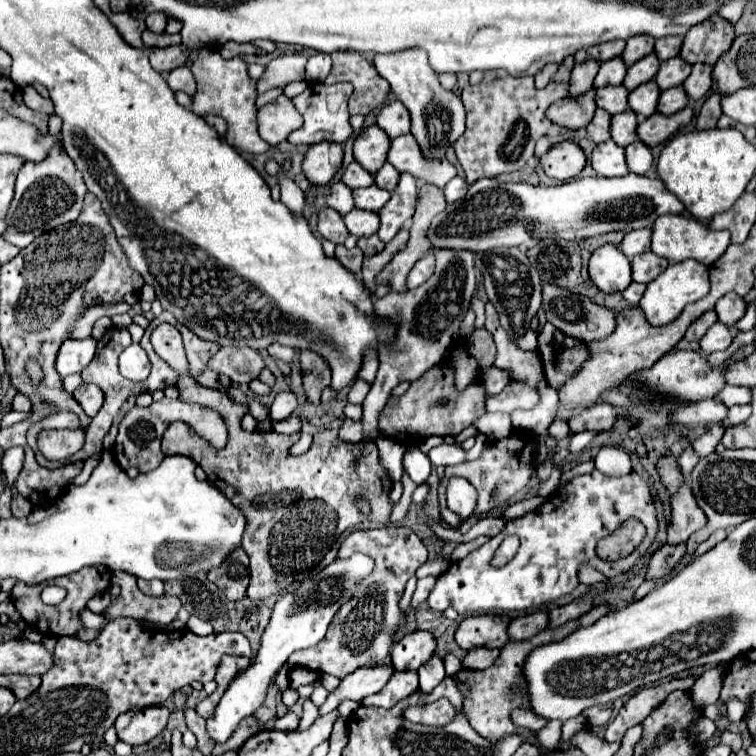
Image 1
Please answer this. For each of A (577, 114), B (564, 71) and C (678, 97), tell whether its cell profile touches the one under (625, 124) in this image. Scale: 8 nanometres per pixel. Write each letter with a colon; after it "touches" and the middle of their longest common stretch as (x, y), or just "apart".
A: apart
B: apart
C: apart

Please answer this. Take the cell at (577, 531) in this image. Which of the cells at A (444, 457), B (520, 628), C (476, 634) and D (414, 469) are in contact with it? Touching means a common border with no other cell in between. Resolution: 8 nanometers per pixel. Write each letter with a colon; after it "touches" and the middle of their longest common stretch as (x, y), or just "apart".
A: apart
B: touches (527, 610)
C: touches (479, 613)
D: apart

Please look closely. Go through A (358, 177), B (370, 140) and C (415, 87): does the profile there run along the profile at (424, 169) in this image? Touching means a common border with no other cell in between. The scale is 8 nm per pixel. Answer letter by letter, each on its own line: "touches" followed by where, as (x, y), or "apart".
A: apart
B: touches (387, 150)
C: touches (422, 149)

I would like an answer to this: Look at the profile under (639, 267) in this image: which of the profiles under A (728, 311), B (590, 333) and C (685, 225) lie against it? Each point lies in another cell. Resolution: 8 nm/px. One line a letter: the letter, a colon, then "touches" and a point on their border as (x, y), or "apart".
A: apart
B: apart
C: touches (660, 256)

